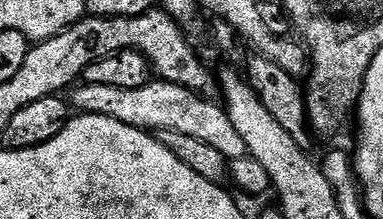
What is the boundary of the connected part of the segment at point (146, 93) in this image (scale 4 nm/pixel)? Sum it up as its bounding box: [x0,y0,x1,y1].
[68,79,247,161]

